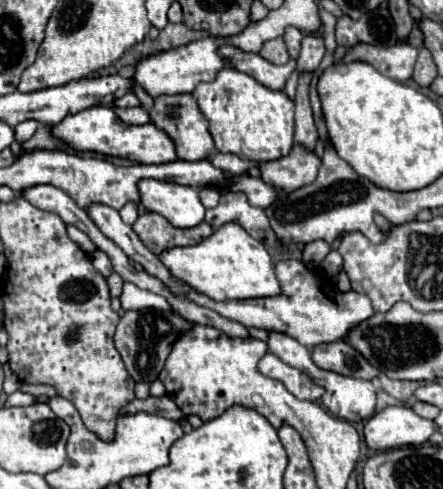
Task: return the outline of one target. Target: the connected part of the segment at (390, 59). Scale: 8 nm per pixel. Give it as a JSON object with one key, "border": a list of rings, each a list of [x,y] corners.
{"border":[[[356,43],[342,57],[342,63],[364,61],[376,67],[382,75],[388,75],[396,81],[408,81],[410,71],[414,69],[418,51],[408,43],[398,43],[394,47],[376,47],[368,43]]]}

